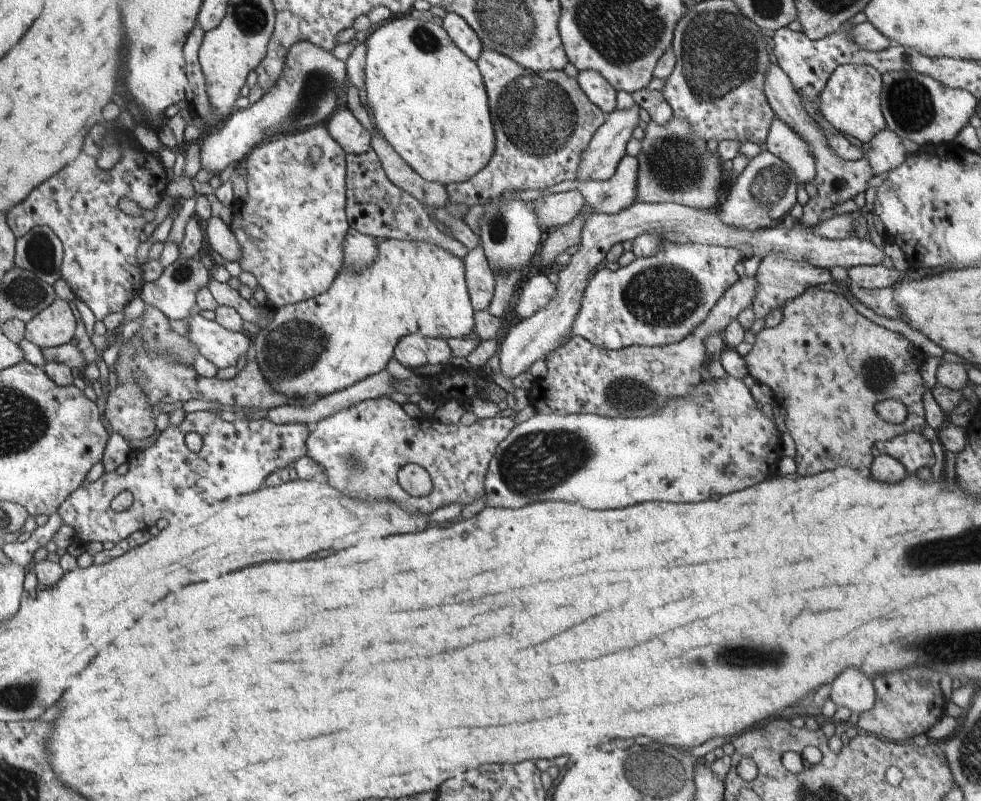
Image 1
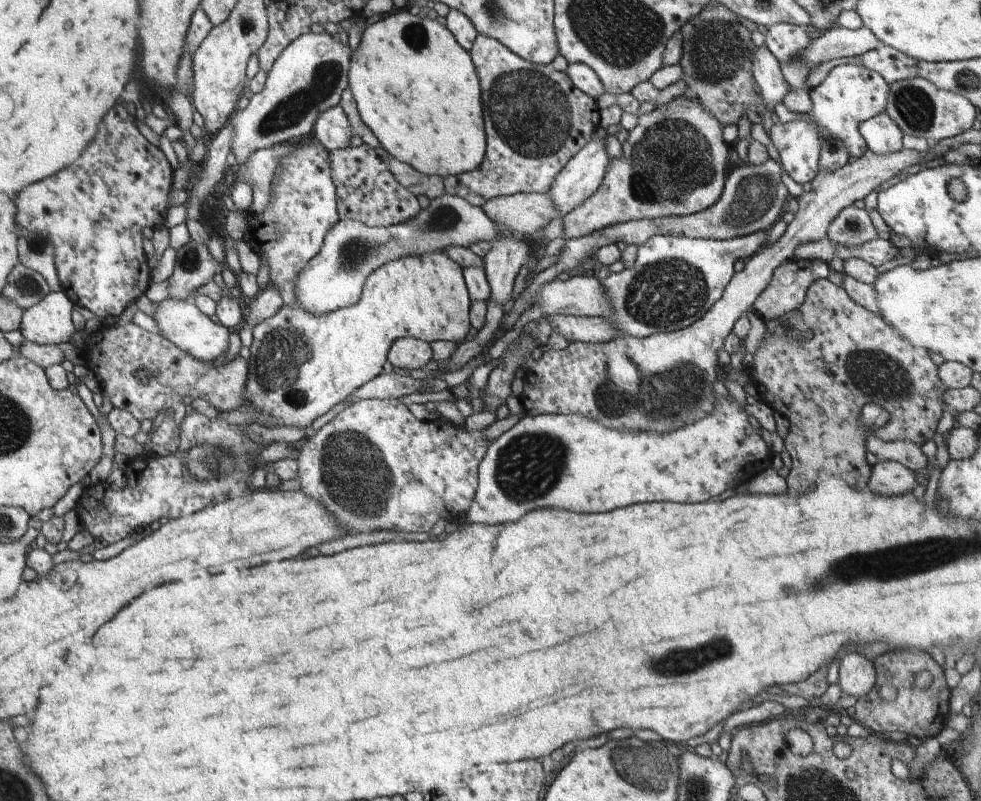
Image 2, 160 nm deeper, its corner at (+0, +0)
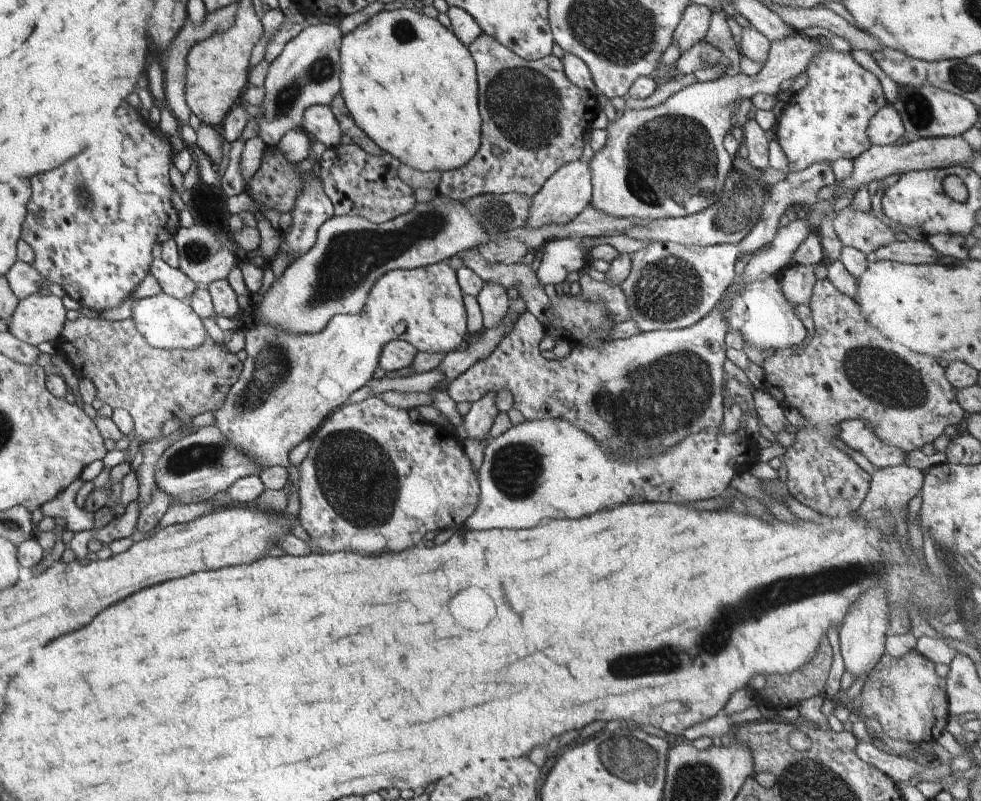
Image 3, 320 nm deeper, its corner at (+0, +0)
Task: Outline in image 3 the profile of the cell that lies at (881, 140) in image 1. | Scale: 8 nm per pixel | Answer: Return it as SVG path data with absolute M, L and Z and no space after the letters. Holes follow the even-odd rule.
M888 103L869 120L866 134L872 145L893 145L905 133L902 119L898 112Z

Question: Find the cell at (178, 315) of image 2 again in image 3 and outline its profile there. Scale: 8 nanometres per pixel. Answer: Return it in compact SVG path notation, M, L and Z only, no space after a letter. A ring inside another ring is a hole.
M164 292L136 299L132 306L130 319L135 322L145 341L158 349L192 350L207 344L210 339L202 325L202 318L198 316L197 311L189 305L188 301L181 301Z

